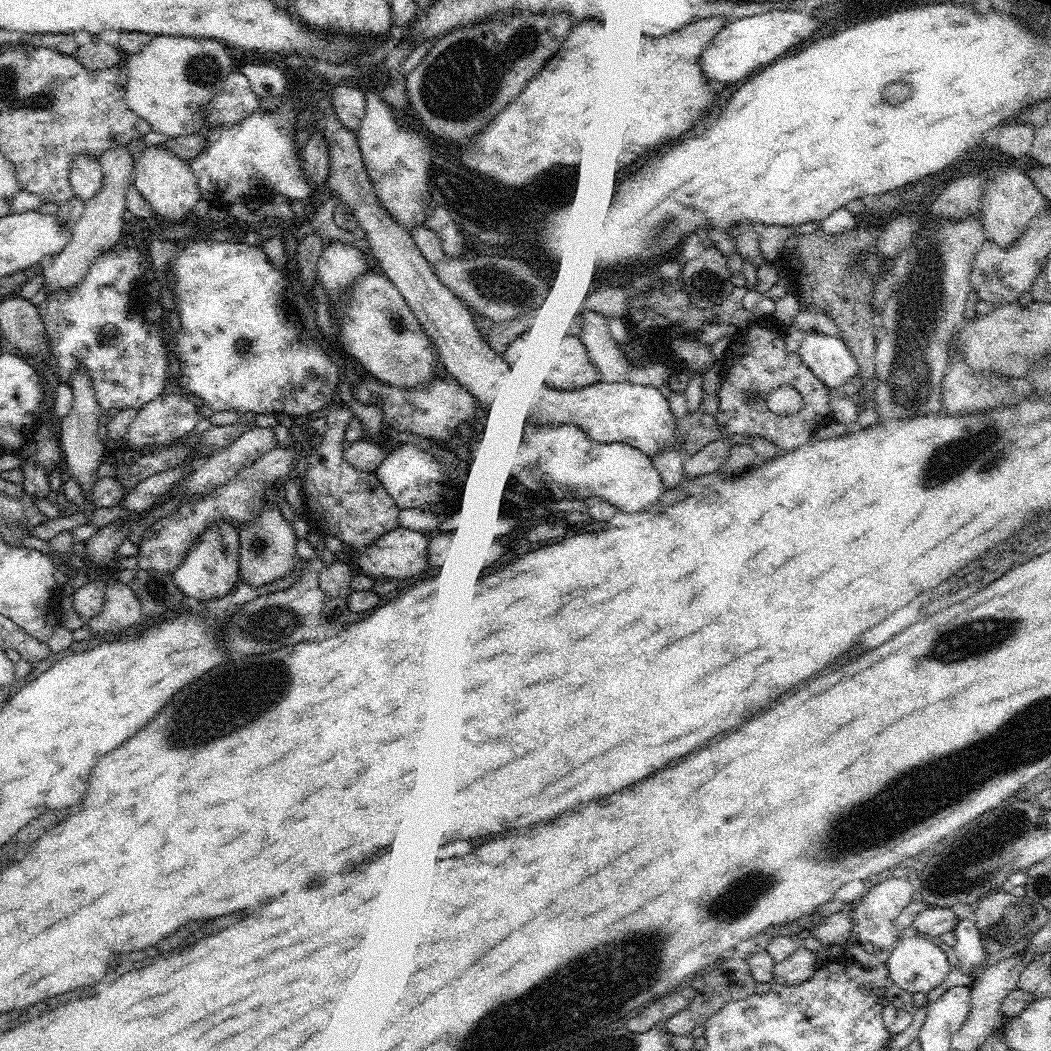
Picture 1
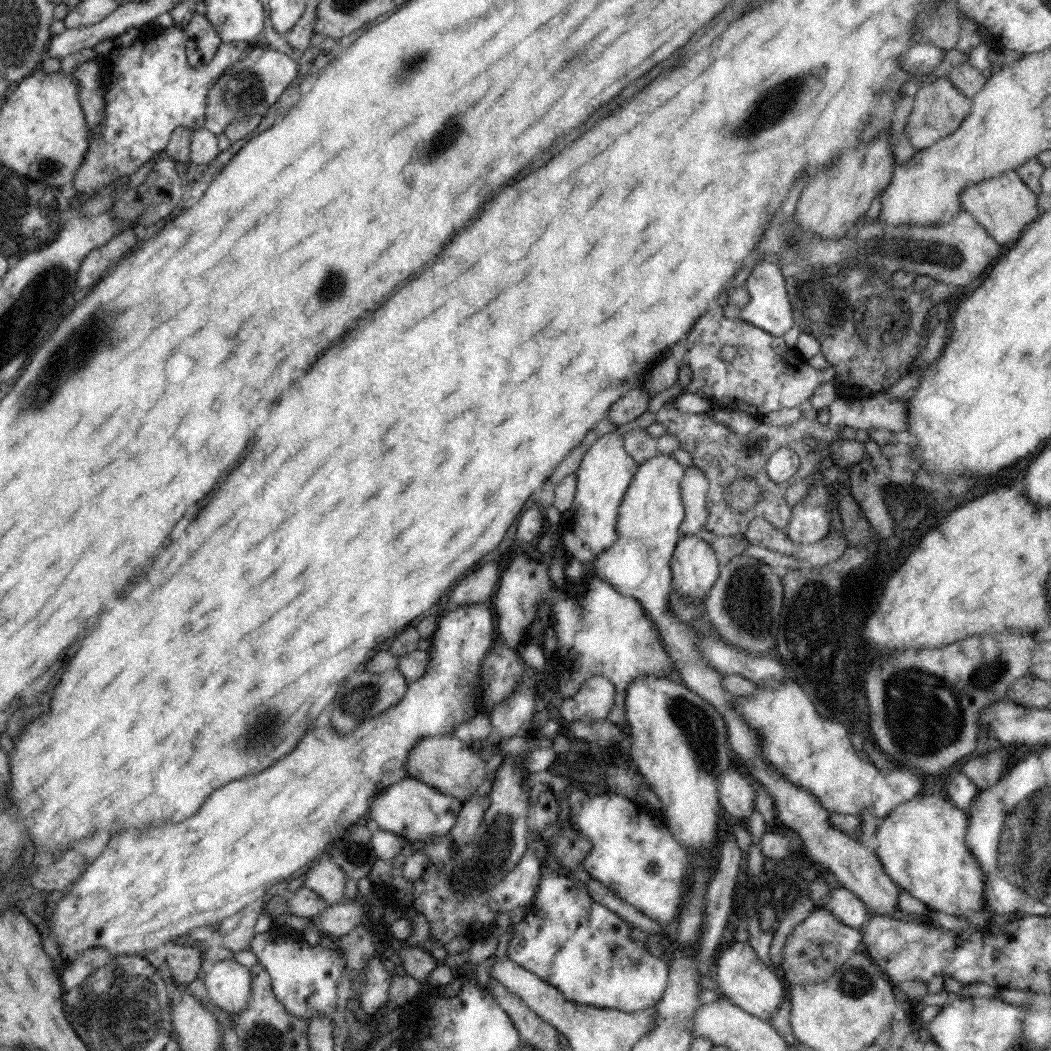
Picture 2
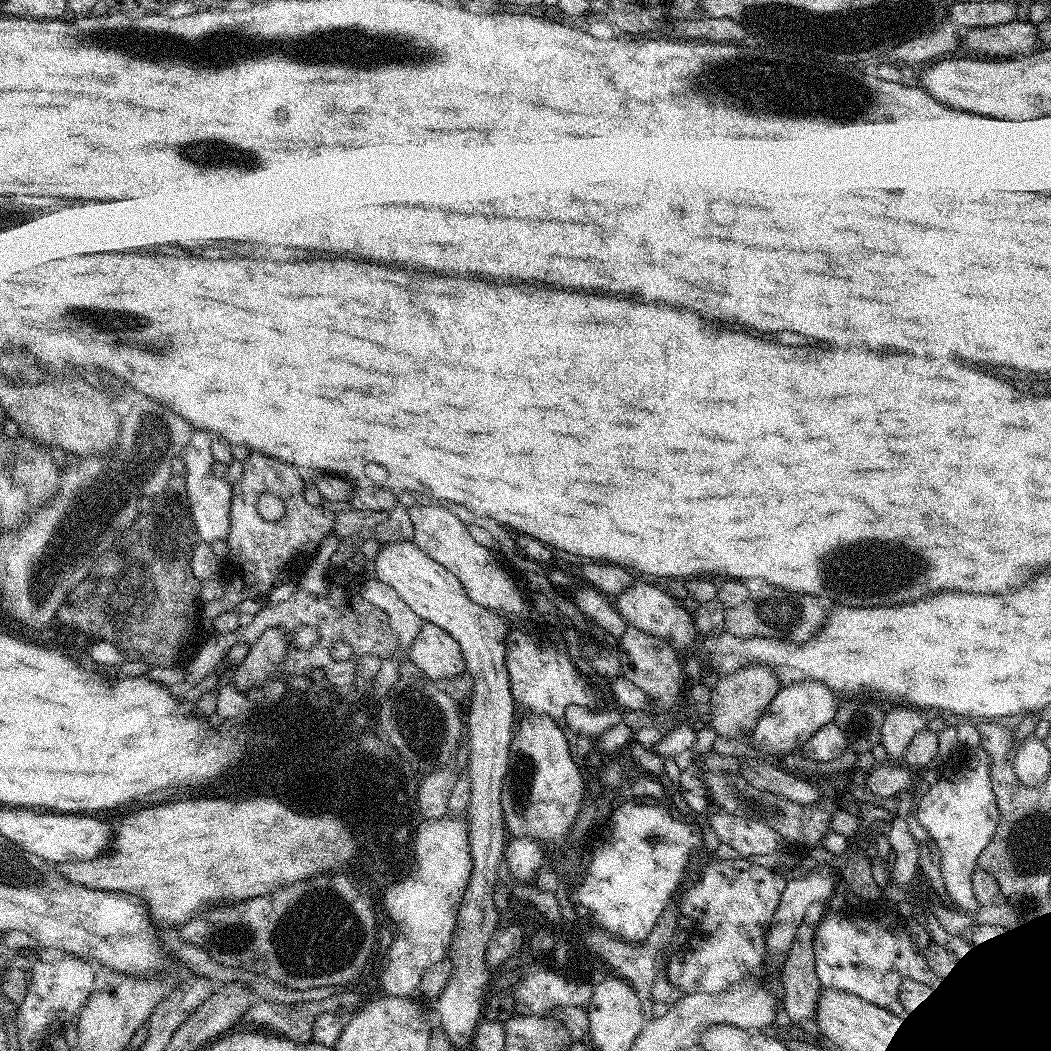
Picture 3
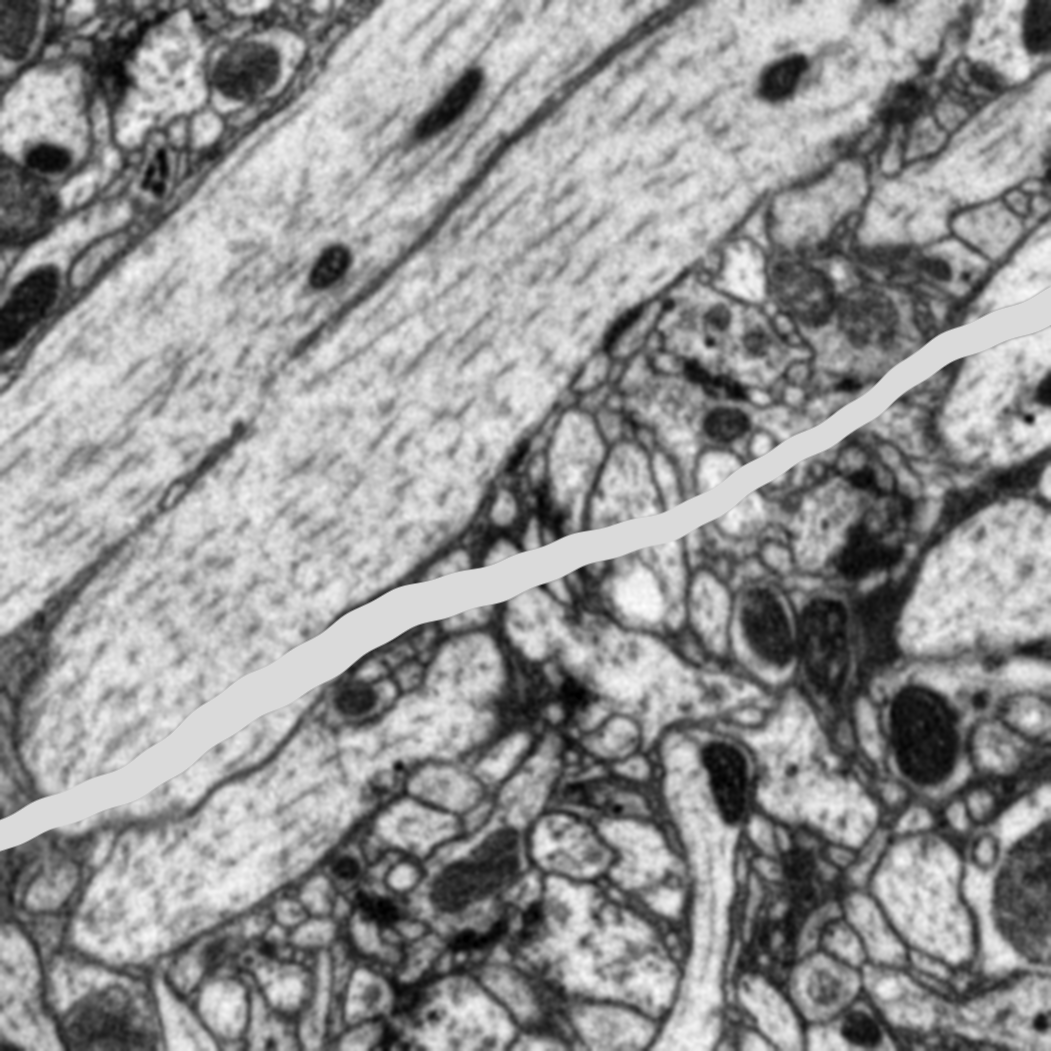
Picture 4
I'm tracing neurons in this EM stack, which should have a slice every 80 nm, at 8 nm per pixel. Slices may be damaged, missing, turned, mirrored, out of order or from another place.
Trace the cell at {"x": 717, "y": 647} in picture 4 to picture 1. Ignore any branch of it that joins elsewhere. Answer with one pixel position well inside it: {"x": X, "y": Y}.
{"x": 562, "y": 365}

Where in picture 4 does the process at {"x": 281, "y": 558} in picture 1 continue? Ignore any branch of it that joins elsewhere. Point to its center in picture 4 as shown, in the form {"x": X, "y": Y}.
{"x": 447, "y": 787}

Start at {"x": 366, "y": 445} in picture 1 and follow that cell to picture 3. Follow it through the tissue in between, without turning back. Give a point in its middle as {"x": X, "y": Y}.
{"x": 630, "y": 696}

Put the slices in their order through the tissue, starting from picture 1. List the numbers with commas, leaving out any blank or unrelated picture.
1, 3, 2, 4

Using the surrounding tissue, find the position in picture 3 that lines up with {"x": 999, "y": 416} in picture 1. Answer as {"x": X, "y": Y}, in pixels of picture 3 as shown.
{"x": 103, "y": 350}

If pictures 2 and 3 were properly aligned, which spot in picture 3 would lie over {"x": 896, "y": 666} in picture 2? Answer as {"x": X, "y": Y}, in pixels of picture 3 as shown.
{"x": 314, "y": 876}

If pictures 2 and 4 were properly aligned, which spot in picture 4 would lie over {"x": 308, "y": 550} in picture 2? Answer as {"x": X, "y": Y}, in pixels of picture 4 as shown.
{"x": 285, "y": 519}

